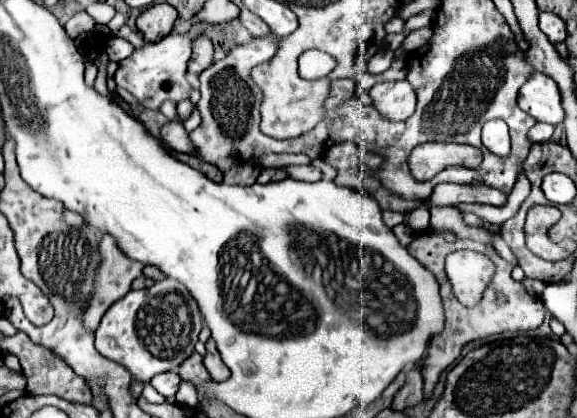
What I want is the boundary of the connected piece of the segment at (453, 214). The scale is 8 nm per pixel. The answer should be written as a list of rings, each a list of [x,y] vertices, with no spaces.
[[[430,207],[430,227],[432,229],[448,229],[448,231],[456,231],[456,237],[460,239],[474,239],[474,241],[482,241],[482,243],[490,243],[490,233],[486,229],[478,229],[478,227],[470,227],[464,223],[462,219],[462,211],[458,207]]]

